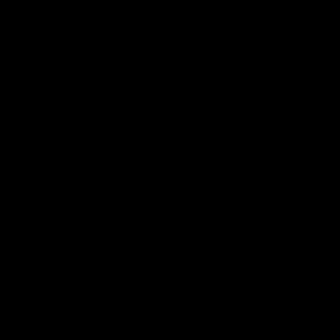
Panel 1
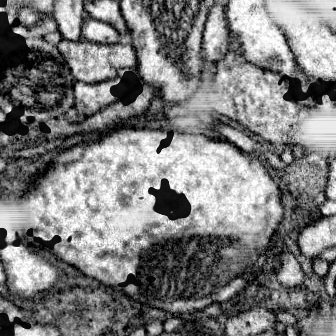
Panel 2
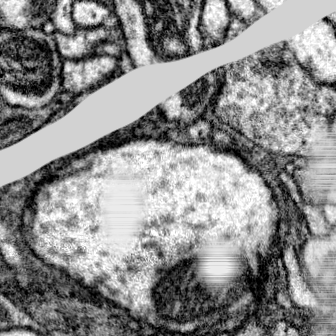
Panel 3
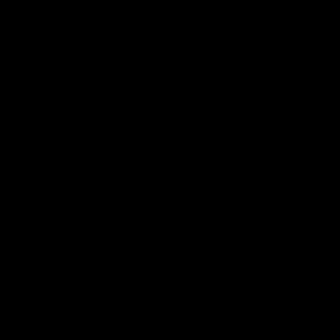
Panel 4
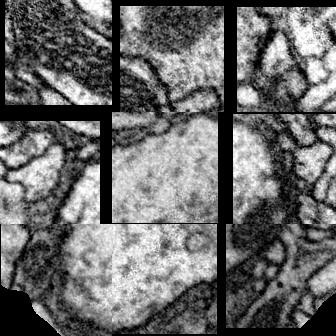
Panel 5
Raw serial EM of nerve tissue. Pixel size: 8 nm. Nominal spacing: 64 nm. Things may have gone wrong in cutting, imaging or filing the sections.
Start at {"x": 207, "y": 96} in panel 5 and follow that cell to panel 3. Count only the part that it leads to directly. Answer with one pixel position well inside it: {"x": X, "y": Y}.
{"x": 202, "y": 131}

